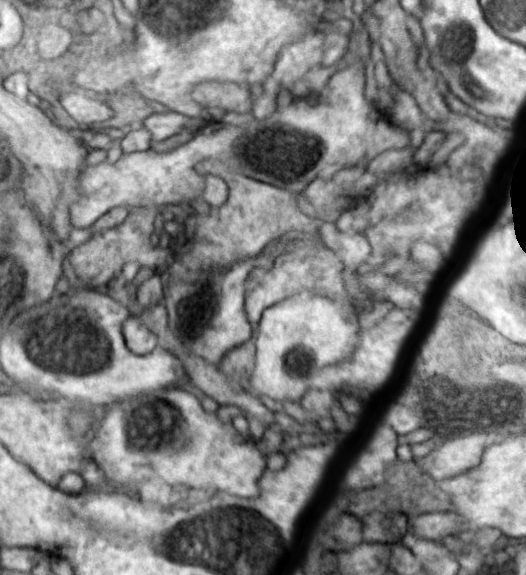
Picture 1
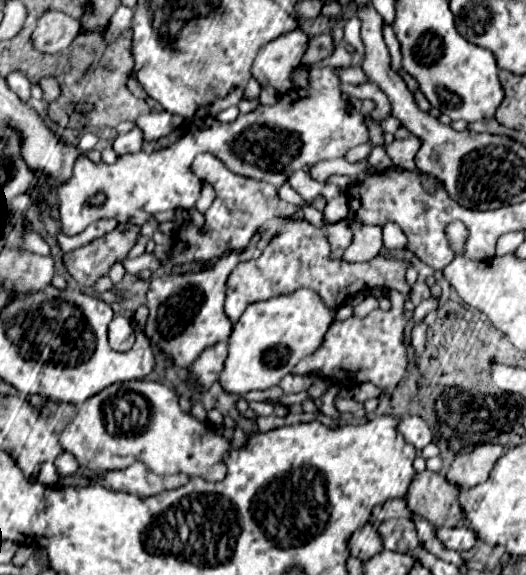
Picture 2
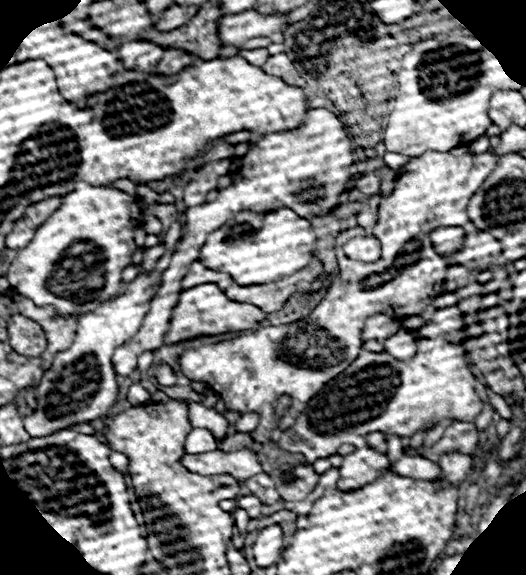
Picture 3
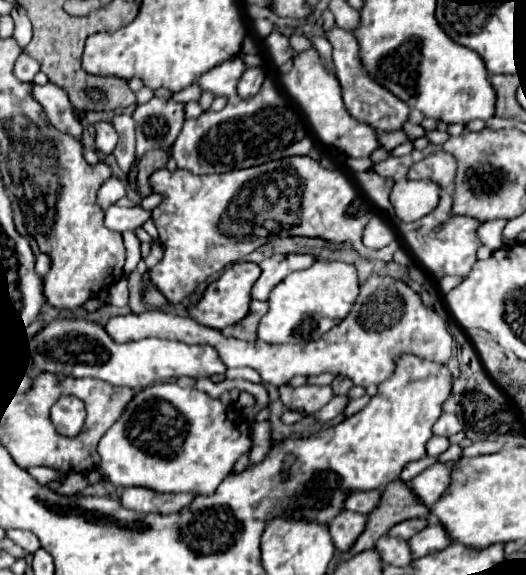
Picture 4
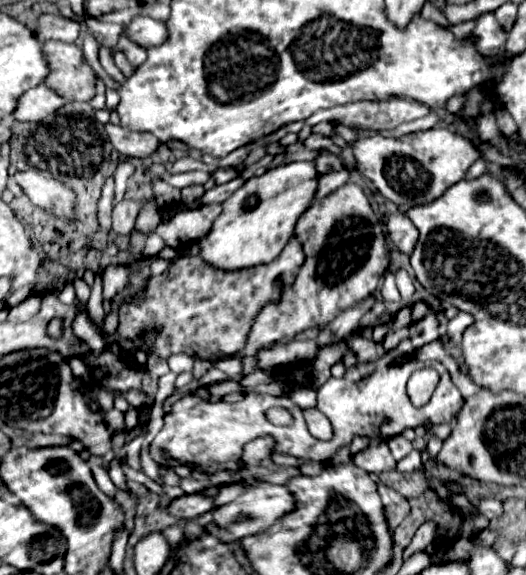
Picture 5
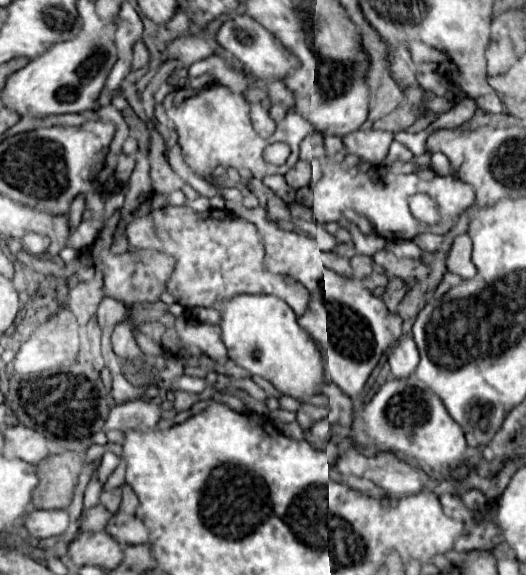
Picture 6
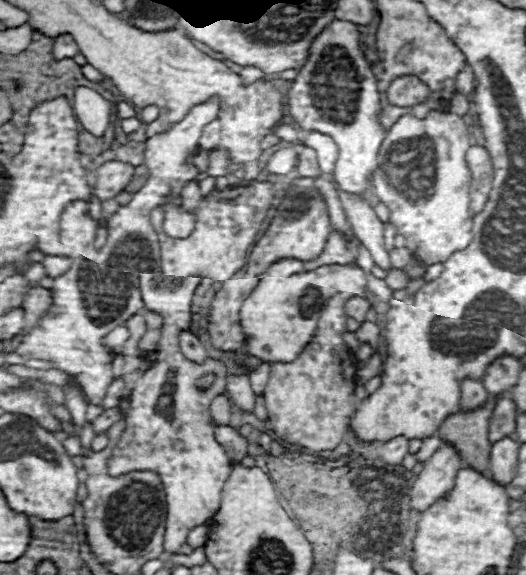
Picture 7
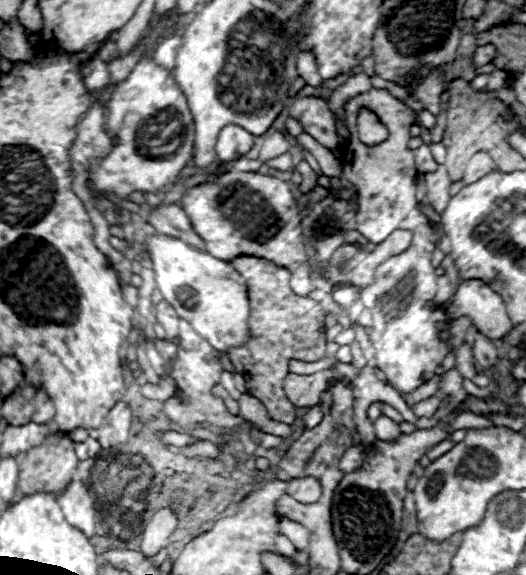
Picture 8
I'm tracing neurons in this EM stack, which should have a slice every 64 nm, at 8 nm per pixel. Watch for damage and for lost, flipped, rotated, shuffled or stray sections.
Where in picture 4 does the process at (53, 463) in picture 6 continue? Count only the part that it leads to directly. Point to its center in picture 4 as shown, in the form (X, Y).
(399, 504)

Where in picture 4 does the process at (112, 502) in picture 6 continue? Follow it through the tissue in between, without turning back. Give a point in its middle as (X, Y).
(362, 502)

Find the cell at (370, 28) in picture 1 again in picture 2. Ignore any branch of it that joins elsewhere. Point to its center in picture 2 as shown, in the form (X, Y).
(352, 28)

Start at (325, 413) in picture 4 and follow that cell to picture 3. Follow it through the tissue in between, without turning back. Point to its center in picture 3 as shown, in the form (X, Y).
(221, 149)

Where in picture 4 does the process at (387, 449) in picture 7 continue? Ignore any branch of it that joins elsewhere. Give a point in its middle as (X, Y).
(449, 426)

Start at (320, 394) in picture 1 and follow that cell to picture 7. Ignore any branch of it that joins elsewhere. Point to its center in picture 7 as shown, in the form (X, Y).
(356, 308)

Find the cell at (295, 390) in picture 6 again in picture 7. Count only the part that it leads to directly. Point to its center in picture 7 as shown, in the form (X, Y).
(280, 319)

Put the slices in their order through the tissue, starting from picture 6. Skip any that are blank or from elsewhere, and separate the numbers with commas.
6, 5, 8, 2, 1, 7, 3, 4

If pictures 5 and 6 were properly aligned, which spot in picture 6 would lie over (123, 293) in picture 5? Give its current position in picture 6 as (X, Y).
(130, 265)

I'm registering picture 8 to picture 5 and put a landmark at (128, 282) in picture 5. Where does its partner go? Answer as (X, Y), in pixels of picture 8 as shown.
(252, 416)

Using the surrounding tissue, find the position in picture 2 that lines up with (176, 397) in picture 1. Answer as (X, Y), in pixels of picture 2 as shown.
(153, 390)

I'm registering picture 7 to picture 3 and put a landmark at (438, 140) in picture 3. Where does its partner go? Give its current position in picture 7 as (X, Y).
(227, 513)

